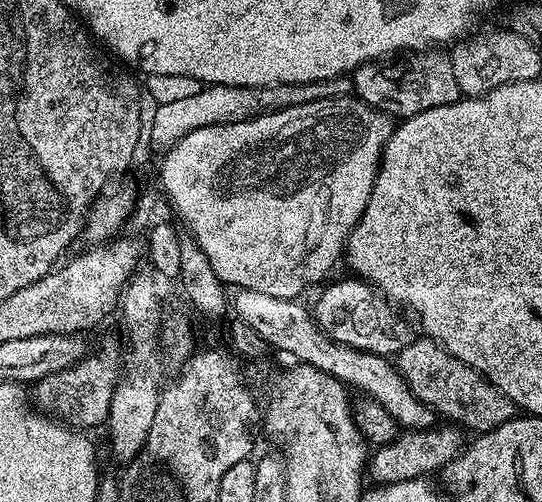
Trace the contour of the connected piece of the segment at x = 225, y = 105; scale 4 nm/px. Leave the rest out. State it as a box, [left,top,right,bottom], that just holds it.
[147,85,303,155]

